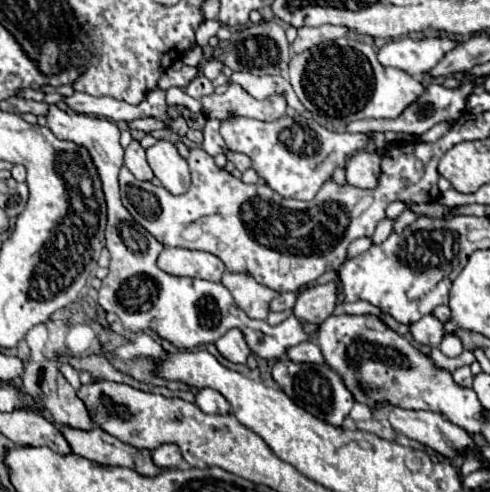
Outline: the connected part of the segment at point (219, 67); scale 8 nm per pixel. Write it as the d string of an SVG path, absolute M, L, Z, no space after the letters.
M211 60L204 64L203 74L212 81L223 71L223 68L224 64L221 61Z

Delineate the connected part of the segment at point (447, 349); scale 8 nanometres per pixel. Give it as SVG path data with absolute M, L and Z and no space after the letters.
M448 334L448 336L444 336L442 342L440 342L440 350L442 350L446 356L454 358L454 356L460 356L460 354L464 352L464 346L462 346L462 340L460 340L458 336Z

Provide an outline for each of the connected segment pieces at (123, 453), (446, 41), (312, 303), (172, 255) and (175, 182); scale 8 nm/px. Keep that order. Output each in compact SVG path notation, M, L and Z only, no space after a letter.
M62 428L64 438L72 446L72 452L84 456L86 460L104 464L104 466L126 466L136 470L142 476L156 476L162 472L152 462L148 450L138 450L130 444L100 432L100 428L92 428L92 432L76 432L76 428Z
M400 38L386 42L378 50L378 62L382 66L392 66L408 72L410 76L428 74L446 52L456 48L460 42L450 38Z
M338 282L316 284L298 296L294 316L312 324L322 324L338 304Z
M168 246L158 256L158 268L174 276L192 276L210 282L220 282L226 270L224 262L210 252Z
M158 140L152 148L146 150L148 164L154 176L162 182L162 186L174 194L186 194L190 188L190 170L188 162L178 154L176 146L166 140Z

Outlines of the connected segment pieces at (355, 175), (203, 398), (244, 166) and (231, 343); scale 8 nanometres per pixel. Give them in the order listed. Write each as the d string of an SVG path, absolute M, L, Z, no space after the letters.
M360 150L348 158L346 180L358 188L374 188L380 176L380 156L370 150Z
M202 388L196 394L196 404L200 406L202 412L206 414L228 414L230 412L230 404L224 396L220 396L216 390L210 388Z
M228 152L226 158L228 158L230 162L234 162L236 168L238 168L240 172L246 172L246 170L250 168L250 158L248 158L246 154L240 154L240 152Z
M232 328L228 330L218 342L216 342L216 348L218 352L230 360L230 362L238 362L238 364L246 364L246 358L250 356L250 348L244 340L244 334L242 330L238 328Z

